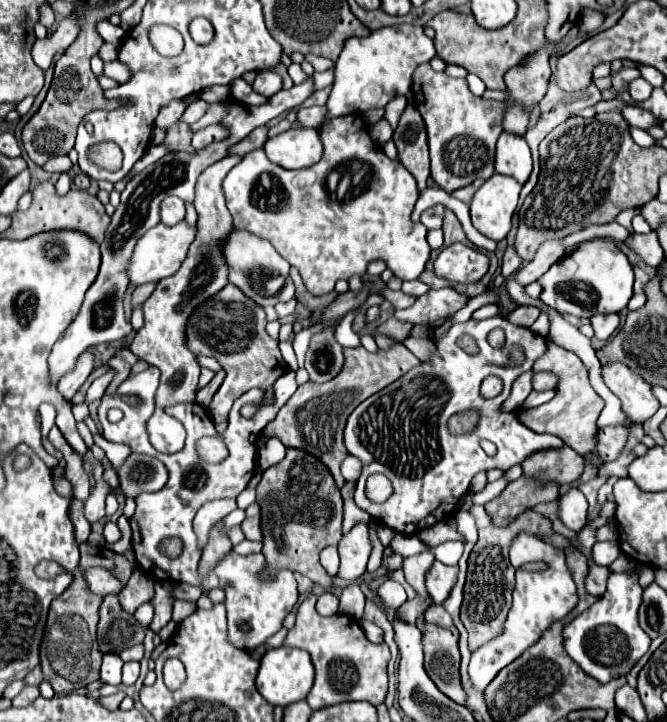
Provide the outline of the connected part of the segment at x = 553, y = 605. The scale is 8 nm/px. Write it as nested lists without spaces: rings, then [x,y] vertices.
[[[519,533],[519,537],[513,539],[511,551],[511,565],[513,567],[521,567],[521,563],[533,563],[533,561],[543,561],[547,563],[545,571],[525,571],[525,569],[517,569],[515,571],[515,579],[517,585],[513,589],[513,607],[509,611],[507,617],[507,627],[505,633],[499,635],[499,639],[495,639],[493,643],[487,643],[483,647],[479,647],[479,651],[475,651],[471,655],[471,663],[469,663],[469,679],[473,683],[473,687],[477,691],[483,691],[487,687],[487,683],[513,659],[517,659],[527,647],[531,647],[531,643],[535,643],[535,639],[539,639],[539,635],[555,621],[555,619],[563,619],[577,601],[577,591],[575,591],[575,583],[571,579],[571,573],[567,571],[565,565],[565,553],[551,547],[549,543],[543,543],[541,539],[527,535],[527,533]]]

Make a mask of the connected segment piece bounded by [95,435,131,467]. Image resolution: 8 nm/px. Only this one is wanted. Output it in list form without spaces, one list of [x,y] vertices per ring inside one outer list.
[[[95,435],[95,445],[99,445],[105,451],[107,459],[113,463],[113,467],[117,467],[119,463],[123,463],[123,459],[131,454],[128,446],[116,443],[107,443],[101,435]]]

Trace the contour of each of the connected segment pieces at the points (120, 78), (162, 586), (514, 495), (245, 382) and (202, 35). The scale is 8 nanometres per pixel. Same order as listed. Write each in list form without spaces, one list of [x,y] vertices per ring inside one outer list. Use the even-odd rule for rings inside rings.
[[[113,61],[113,63],[105,65],[105,75],[115,79],[117,83],[127,83],[127,79],[131,79],[131,71],[125,65],[121,65],[119,61]]]
[[[157,581],[155,583],[155,597],[151,599],[155,615],[149,625],[149,629],[155,633],[159,633],[159,629],[163,629],[171,621],[171,609],[173,609],[171,589],[173,589],[171,581]]]
[[[519,477],[517,481],[509,483],[499,497],[485,503],[485,511],[497,527],[507,527],[523,511],[539,503],[555,501],[557,495],[559,487],[539,487],[539,483],[531,483],[531,479]]]
[[[235,285],[223,287],[223,291],[203,301],[187,321],[187,347],[195,355],[213,357],[225,369],[225,381],[209,405],[209,415],[215,423],[227,421],[233,401],[253,387],[271,391],[273,383],[287,371],[287,363],[279,351],[277,339],[271,339],[265,331],[265,311],[251,299],[247,299]]]
[[[195,17],[189,25],[189,33],[200,45],[208,44],[215,37],[215,29],[205,17]]]

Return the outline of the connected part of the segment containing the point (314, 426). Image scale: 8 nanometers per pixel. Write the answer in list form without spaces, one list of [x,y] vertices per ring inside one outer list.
[[[395,345],[393,349],[387,349],[387,351],[379,349],[377,353],[369,353],[363,347],[345,349],[343,371],[327,383],[309,381],[301,385],[293,393],[293,397],[279,409],[277,417],[261,431],[261,439],[267,441],[271,437],[277,437],[285,447],[301,449],[315,455],[331,471],[337,487],[341,489],[345,485],[345,479],[339,473],[339,465],[347,457],[347,449],[343,447],[343,427],[345,427],[347,415],[361,401],[385,389],[401,375],[405,375],[409,369],[417,367],[419,363],[421,361],[405,345]]]

